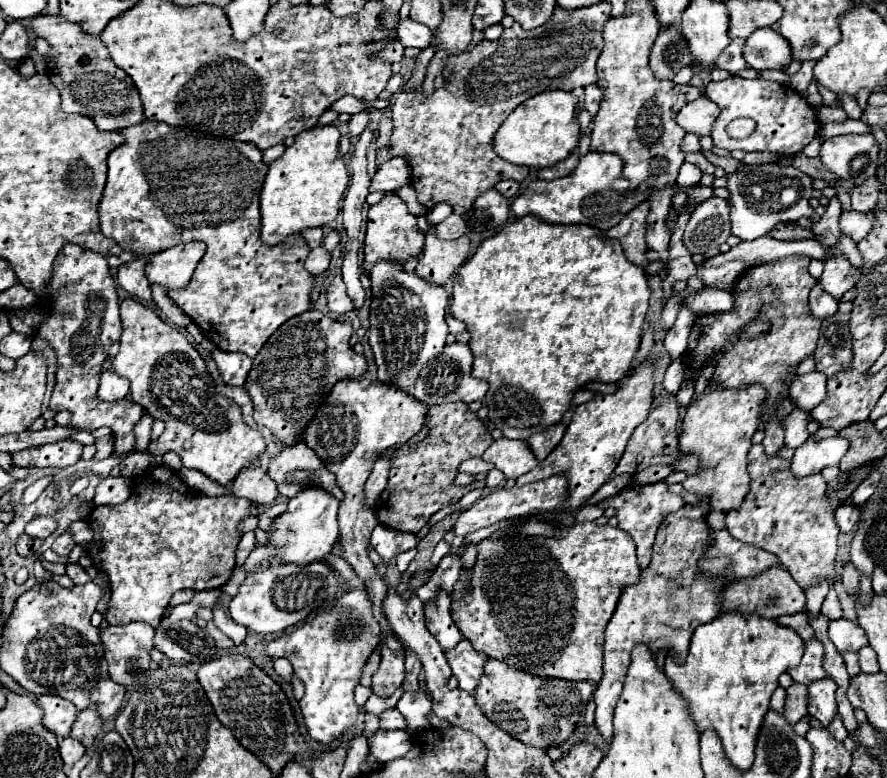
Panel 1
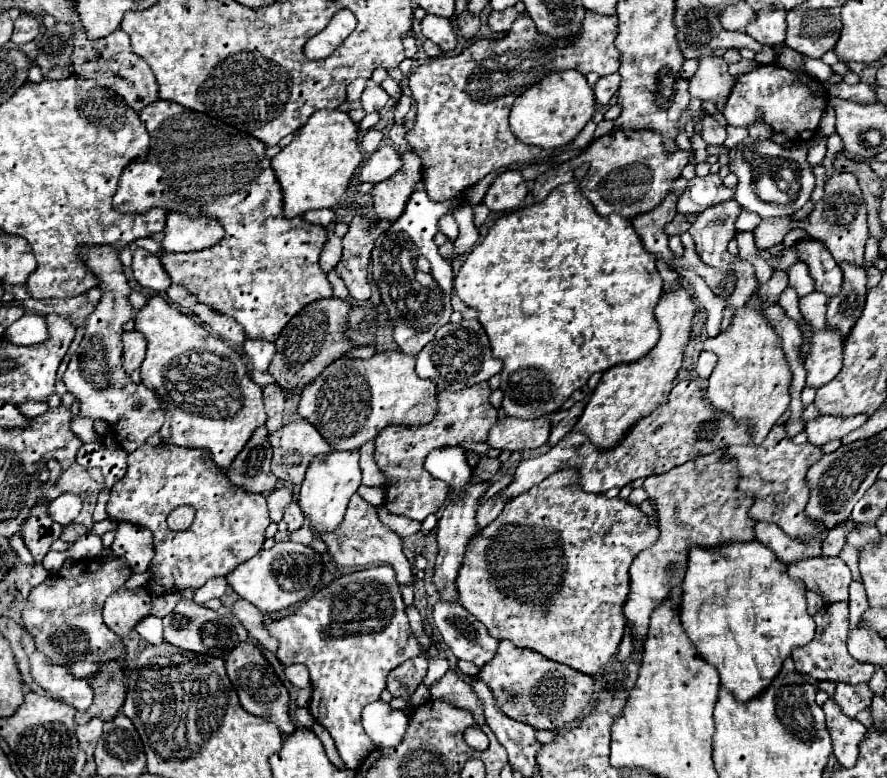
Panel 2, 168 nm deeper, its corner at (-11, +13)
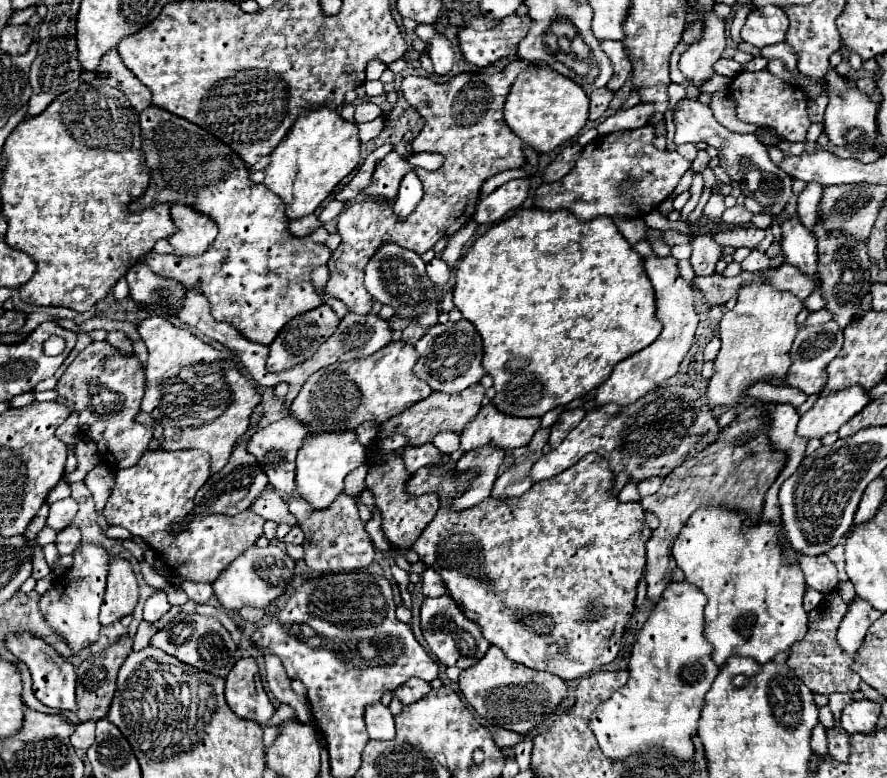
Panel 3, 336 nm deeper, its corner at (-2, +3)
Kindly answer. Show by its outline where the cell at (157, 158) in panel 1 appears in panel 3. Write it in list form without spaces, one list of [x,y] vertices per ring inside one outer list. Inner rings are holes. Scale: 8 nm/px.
[[[148,106],[140,112],[140,128],[146,166],[150,168],[150,184],[146,192],[128,206],[128,212],[142,212],[146,208],[152,208],[154,204],[184,204],[192,206],[200,214],[210,216],[220,230],[210,250],[206,250],[206,254],[198,258],[180,260],[172,254],[146,254],[144,262],[150,266],[150,270],[154,270],[154,274],[174,278],[176,282],[182,282],[186,290],[200,290],[210,302],[210,312],[216,320],[228,322],[252,342],[262,342],[264,346],[270,346],[270,342],[276,338],[276,334],[286,322],[322,304],[310,282],[310,272],[316,266],[328,262],[328,258],[332,256],[328,246],[314,242],[310,236],[292,236],[288,232],[288,218],[284,214],[284,204],[280,202],[280,198],[266,186],[254,184],[250,180],[248,166],[244,166],[244,160],[230,146],[226,146],[204,128],[156,106]]]

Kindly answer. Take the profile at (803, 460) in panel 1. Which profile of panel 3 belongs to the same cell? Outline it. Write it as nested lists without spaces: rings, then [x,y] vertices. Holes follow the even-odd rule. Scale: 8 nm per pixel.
[[[852,386],[842,392],[822,390],[816,404],[804,416],[800,416],[796,434],[808,440],[834,434],[868,402],[870,398],[866,396],[866,392],[862,392],[860,386]]]

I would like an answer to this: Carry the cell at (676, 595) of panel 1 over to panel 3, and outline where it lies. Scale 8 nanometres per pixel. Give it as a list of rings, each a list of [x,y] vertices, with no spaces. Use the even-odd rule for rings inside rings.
[[[762,408],[742,410],[728,428],[722,428],[720,438],[712,446],[706,446],[702,452],[702,458],[686,460],[686,474],[680,474],[678,466],[678,470],[664,478],[656,494],[642,498],[644,510],[656,514],[660,520],[660,526],[652,532],[652,538],[646,544],[646,596],[654,604],[658,604],[662,592],[672,584],[672,574],[676,570],[672,558],[672,542],[688,522],[690,514],[702,506],[722,506],[744,514],[750,524],[756,524],[762,514],[764,494],[784,464],[784,456],[772,450],[768,426],[762,426]]]

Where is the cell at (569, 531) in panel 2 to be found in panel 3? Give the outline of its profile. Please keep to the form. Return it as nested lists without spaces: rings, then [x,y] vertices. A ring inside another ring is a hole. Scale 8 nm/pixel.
[[[586,454],[586,458],[580,458],[576,462],[574,468],[564,470],[562,474],[558,474],[556,478],[550,478],[550,482],[536,482],[524,496],[520,498],[508,498],[508,500],[494,500],[494,498],[486,498],[480,506],[474,506],[470,510],[462,510],[462,512],[450,512],[450,500],[456,498],[458,494],[462,494],[464,484],[466,484],[466,476],[458,478],[454,476],[446,476],[446,466],[434,466],[434,468],[420,468],[418,474],[414,474],[408,482],[408,492],[410,494],[426,494],[426,492],[436,492],[440,496],[440,510],[436,514],[436,518],[426,526],[426,530],[422,532],[422,536],[414,542],[414,550],[418,552],[420,560],[428,566],[432,566],[444,580],[450,596],[454,598],[454,602],[460,606],[460,610],[466,614],[466,618],[470,618],[472,622],[476,622],[484,634],[484,638],[498,646],[510,660],[524,664],[528,668],[534,670],[544,670],[550,674],[560,676],[562,680],[574,680],[574,678],[582,678],[590,672],[600,670],[602,666],[610,664],[618,652],[620,652],[620,644],[622,644],[622,634],[626,624],[630,622],[630,616],[634,612],[634,600],[636,600],[636,586],[638,580],[644,572],[644,564],[646,564],[646,542],[652,536],[652,530],[644,524],[644,510],[638,502],[618,502],[616,496],[610,494],[610,488],[614,484],[614,476],[608,470],[608,464],[598,458],[598,454]]]

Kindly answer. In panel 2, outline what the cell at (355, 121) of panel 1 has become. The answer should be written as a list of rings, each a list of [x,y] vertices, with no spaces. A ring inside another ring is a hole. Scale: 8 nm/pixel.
[[[367,80],[367,86],[365,86],[363,96],[361,96],[363,110],[365,112],[381,112],[385,108],[387,100],[389,100],[389,94],[373,80]]]

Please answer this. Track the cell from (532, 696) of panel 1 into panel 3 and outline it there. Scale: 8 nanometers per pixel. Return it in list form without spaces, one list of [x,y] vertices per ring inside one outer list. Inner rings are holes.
[[[490,646],[486,656],[476,666],[470,666],[460,674],[458,686],[464,692],[468,704],[482,718],[486,718],[494,726],[520,734],[526,734],[532,728],[540,726],[548,716],[556,712],[556,708],[568,696],[568,686],[562,678],[516,664],[508,660],[496,646]]]

